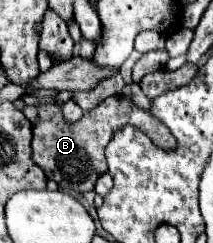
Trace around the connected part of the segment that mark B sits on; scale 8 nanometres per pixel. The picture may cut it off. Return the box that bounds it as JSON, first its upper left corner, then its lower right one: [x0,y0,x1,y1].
[31,97,175,193]

